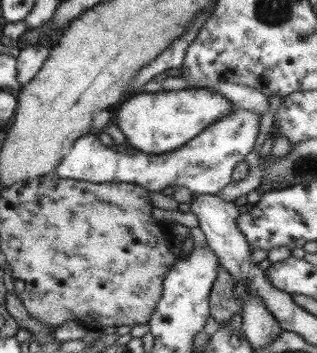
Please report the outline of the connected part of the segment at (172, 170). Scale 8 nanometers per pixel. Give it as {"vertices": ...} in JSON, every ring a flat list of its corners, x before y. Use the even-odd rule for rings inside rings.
{"vertices":[[233,106,227,115,208,125,181,147,159,155,138,152,127,143,108,147,101,144,95,134,79,136,56,163,54,172,61,179,89,183,132,183,153,193,177,185,185,187,192,195,216,195,225,184,231,182,230,175,235,164,243,161,243,157,255,145,258,120,259,116,254,113]]}

